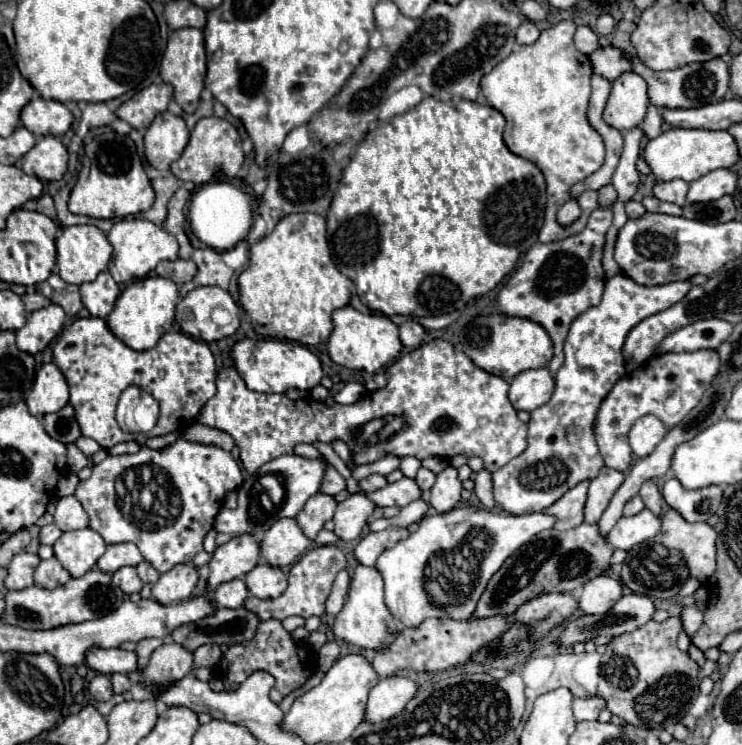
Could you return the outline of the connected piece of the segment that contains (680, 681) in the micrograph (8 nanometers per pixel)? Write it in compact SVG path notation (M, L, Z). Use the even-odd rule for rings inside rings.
M669 617L663 623L649 621L633 633L611 639L601 657L601 685L597 695L605 699L613 715L641 729L665 729L681 721L699 691L699 665L677 649L677 635L681 629L681 619Z

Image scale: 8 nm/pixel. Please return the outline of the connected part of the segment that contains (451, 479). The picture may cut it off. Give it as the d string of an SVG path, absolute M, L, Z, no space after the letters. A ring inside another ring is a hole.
M447 467L437 474L433 489L431 489L431 505L437 513L447 513L453 509L461 499L461 481L457 479L457 469Z

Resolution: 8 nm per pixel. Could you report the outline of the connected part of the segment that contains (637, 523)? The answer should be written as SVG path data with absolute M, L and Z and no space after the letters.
M643 509L633 517L621 517L619 523L607 535L607 541L615 549L629 551L633 545L653 539L659 533L659 529L661 529L661 519L653 515L649 509Z

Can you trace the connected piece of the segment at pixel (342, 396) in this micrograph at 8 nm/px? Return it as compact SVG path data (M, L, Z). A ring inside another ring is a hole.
M349 381L345 383L345 387L335 395L335 401L341 403L341 405L349 405L349 403L355 403L363 393L365 393L365 385L363 383L357 383L357 381Z

